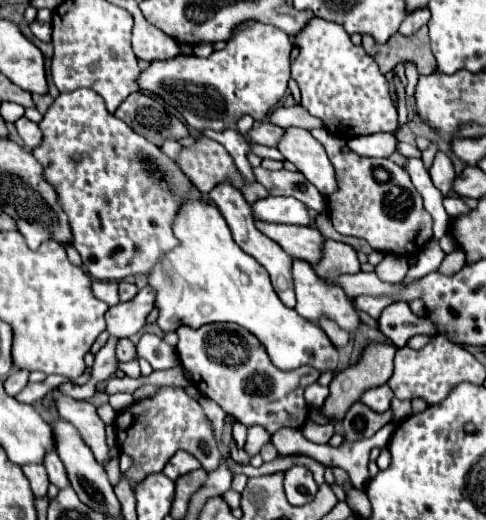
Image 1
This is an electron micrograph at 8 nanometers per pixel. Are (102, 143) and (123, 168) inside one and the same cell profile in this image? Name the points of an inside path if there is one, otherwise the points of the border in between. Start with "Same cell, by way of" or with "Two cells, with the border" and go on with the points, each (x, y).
Same cell, by way of (110, 159)

